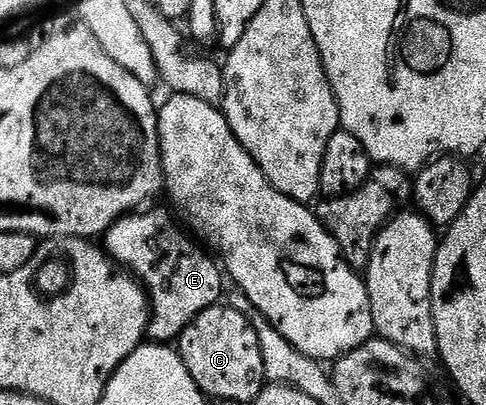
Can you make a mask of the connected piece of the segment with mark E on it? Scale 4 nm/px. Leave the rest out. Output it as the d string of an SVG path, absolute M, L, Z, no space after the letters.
M134 211L120 217L104 233L103 248L147 290L151 302L148 336L157 343L173 343L204 309L222 300L223 269L184 228L176 229L167 214L145 212Z

